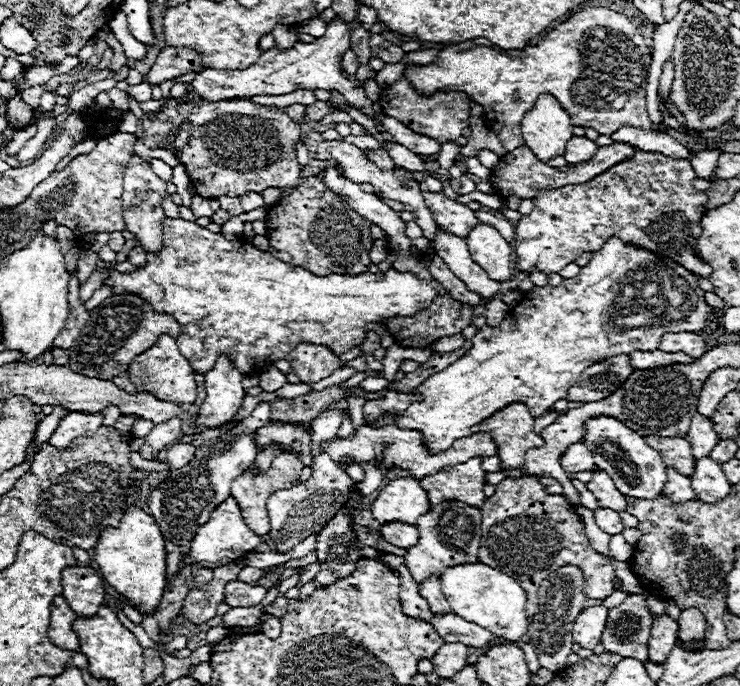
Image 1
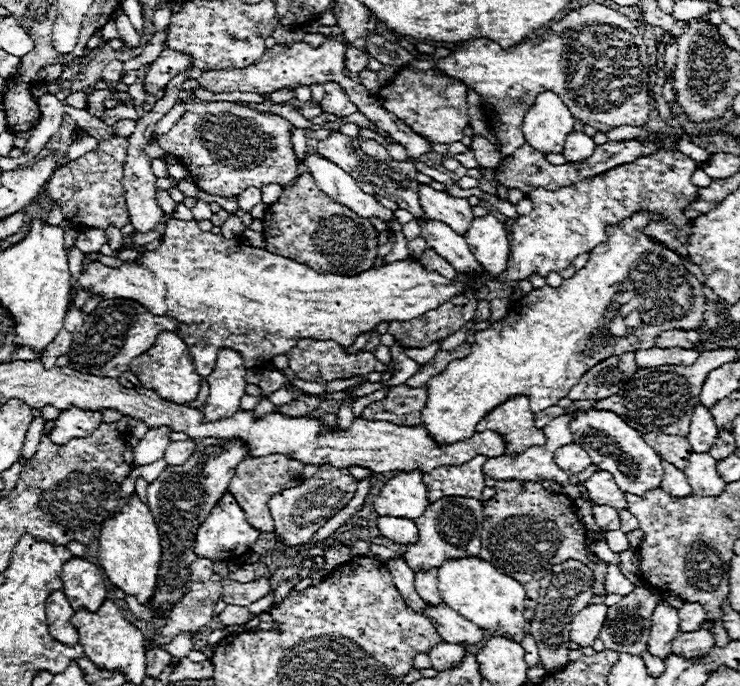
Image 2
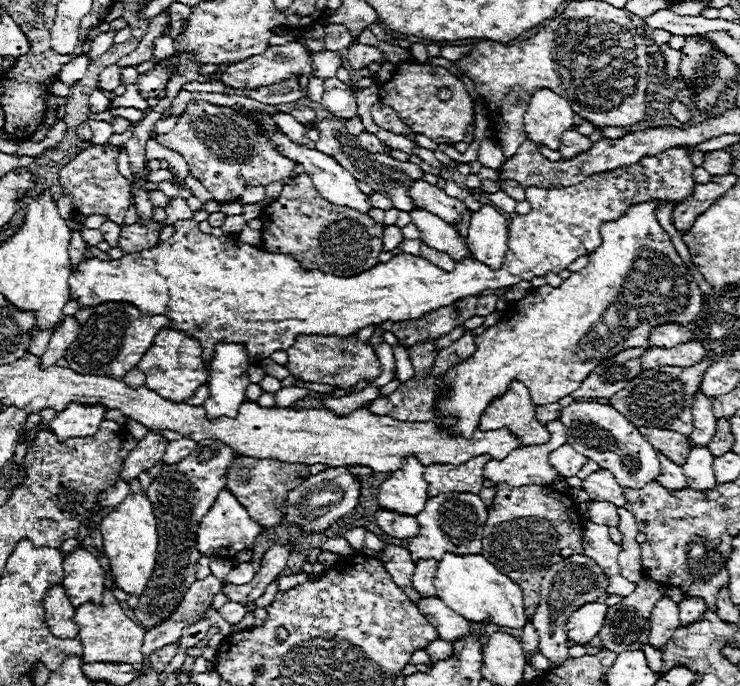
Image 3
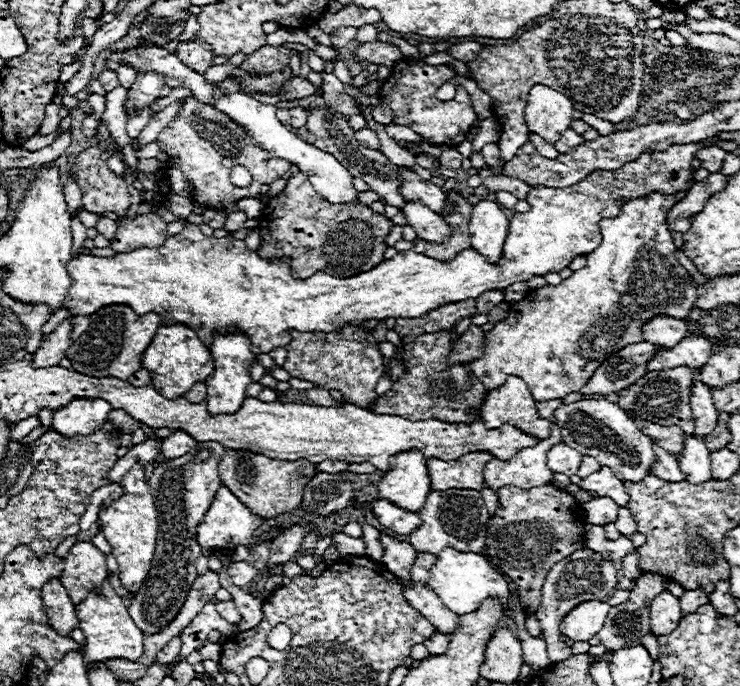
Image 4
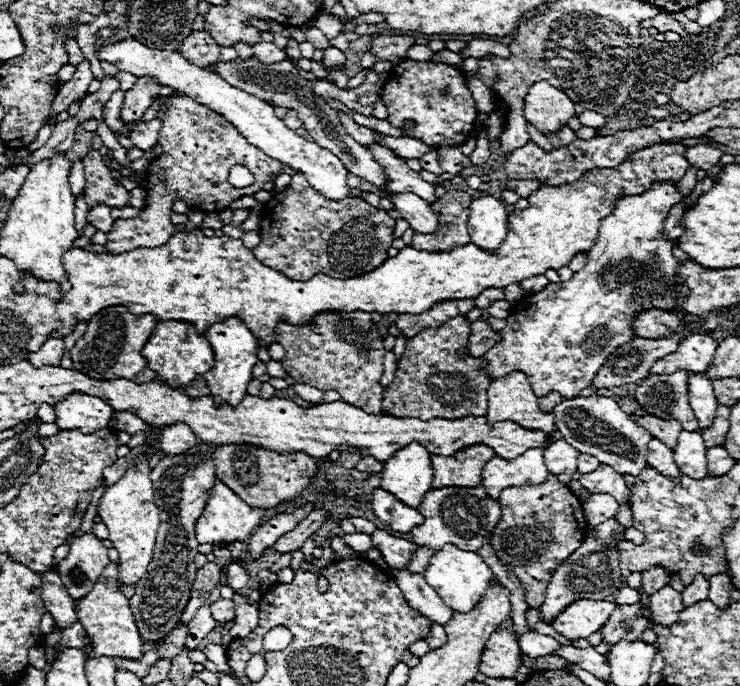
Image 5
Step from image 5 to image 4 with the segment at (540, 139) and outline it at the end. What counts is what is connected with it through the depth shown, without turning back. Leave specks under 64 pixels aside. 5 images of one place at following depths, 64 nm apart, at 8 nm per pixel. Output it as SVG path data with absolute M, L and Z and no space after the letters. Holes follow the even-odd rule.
M530 134L530 140L532 140L532 144L536 146L536 150L538 150L538 152L540 152L544 158L550 158L550 160L558 158L556 148L554 148L554 146L550 146L546 140L540 140L536 134Z

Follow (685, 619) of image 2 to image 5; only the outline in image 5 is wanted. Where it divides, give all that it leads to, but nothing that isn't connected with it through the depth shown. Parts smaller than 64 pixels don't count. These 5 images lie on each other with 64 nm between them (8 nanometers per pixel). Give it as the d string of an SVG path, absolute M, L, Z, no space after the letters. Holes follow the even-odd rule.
M702 576L698 580L694 580L694 584L686 586L686 590L682 592L682 604L684 604L684 608L694 606L700 600L708 600L708 582Z

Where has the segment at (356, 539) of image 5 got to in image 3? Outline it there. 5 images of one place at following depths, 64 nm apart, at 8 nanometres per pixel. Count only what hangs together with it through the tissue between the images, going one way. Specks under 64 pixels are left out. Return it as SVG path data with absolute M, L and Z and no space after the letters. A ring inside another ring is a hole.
M342 537L329 539L323 543L321 550L330 551L336 554L339 553L344 556L360 554L360 552L353 550L350 543Z

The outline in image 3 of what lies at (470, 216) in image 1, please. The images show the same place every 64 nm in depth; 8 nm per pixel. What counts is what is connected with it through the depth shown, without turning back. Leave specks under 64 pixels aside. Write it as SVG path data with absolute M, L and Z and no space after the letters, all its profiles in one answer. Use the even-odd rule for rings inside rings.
M416 180L414 186L410 188L410 196L414 198L416 206L446 220L448 224L458 224L464 216L464 212L468 210L466 204L458 198L452 198L448 194L444 194L444 190L428 184L428 182L422 182L422 180Z

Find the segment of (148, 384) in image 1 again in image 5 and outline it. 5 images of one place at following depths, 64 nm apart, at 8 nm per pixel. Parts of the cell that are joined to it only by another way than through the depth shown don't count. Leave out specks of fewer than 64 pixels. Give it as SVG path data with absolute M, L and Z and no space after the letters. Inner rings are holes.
M158 322L146 348L142 348L142 356L146 358L148 368L154 370L166 382L166 386L174 390L188 386L194 378L204 376L208 370L214 368L214 354L208 340L200 336L190 322Z

